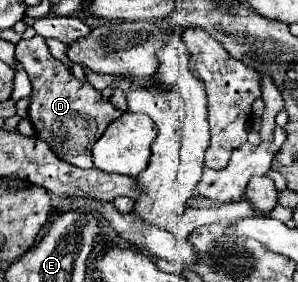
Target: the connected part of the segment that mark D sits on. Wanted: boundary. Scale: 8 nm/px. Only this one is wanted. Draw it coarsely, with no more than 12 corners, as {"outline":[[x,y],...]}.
{"outline":[[44,37],[16,45],[32,83],[28,117],[62,161],[122,113],[54,59]]}

